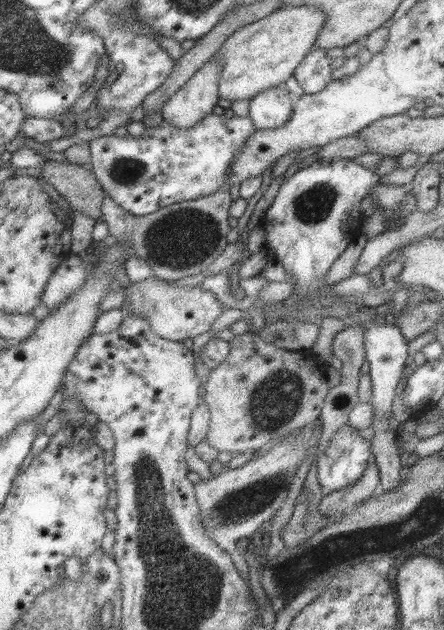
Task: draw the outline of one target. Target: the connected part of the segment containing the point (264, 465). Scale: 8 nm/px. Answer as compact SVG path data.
M318 420L314 424L304 426L300 430L301 434L294 441L283 441L278 445L275 445L266 455L250 460L246 464L231 469L223 469L218 476L211 476L205 482L198 482L194 484L194 493L196 504L198 504L198 518L200 518L200 524L206 532L206 536L210 540L214 540L223 552L228 552L234 560L234 564L238 562L240 568L244 566L243 554L236 554L236 549L239 549L236 540L238 538L248 537L251 538L254 534L254 530L262 524L264 521L268 521L272 518L273 514L282 506L284 499L287 496L288 487L291 484L291 480L294 476L296 469L302 464L305 459L306 449L310 443L312 437L313 428Z

